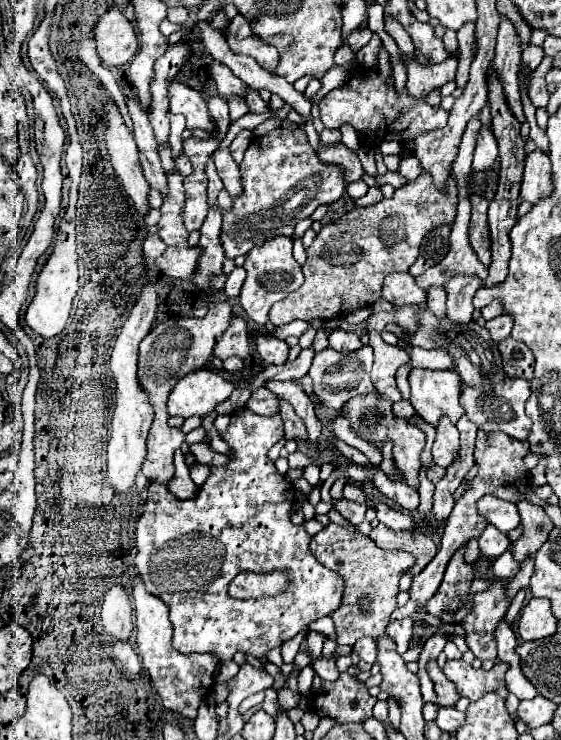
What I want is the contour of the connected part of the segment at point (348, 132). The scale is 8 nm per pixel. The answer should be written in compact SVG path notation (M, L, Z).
M344 124L340 128L340 132L342 135L342 142L349 149L351 149L354 152L357 152L357 150L360 147L360 144L359 144L359 137L358 137L356 130L354 130L352 126L348 124Z

